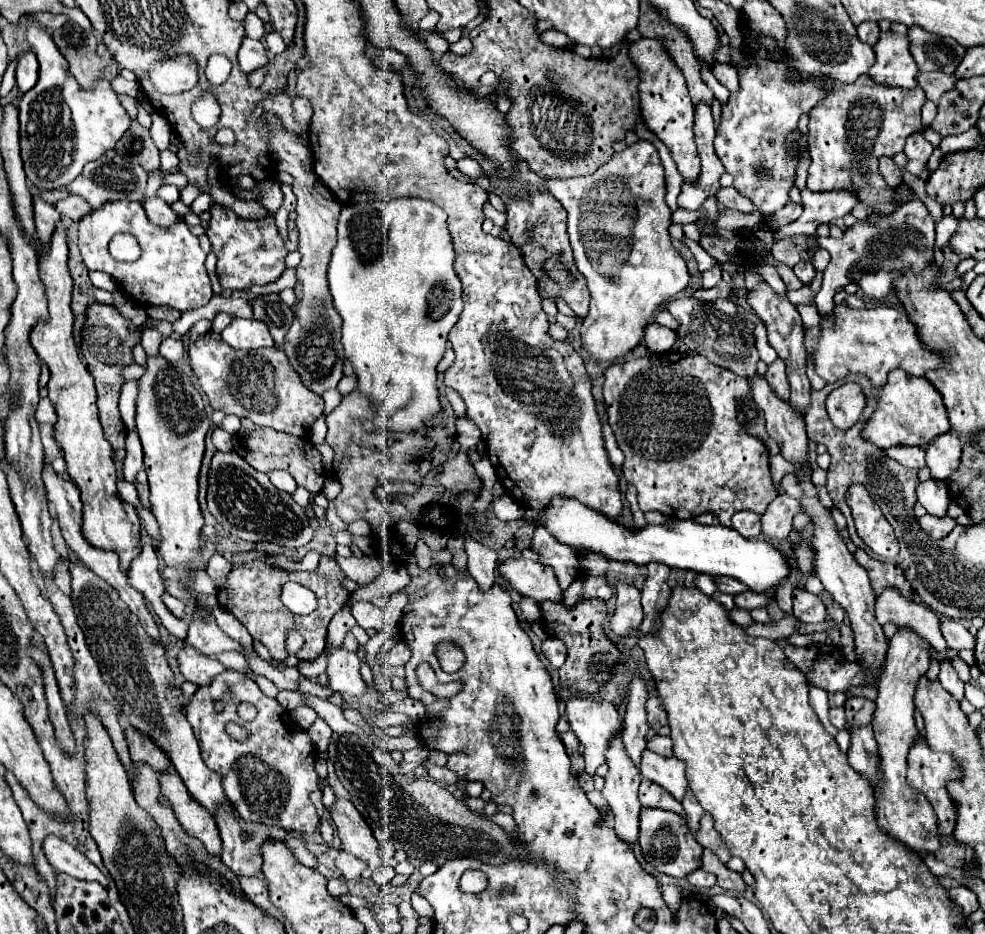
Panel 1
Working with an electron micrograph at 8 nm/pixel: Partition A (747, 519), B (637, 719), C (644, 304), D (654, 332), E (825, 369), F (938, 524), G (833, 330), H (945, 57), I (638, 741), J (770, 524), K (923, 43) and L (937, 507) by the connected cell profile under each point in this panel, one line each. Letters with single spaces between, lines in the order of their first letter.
A
B I
C
D
E G
F
H K
J
L

